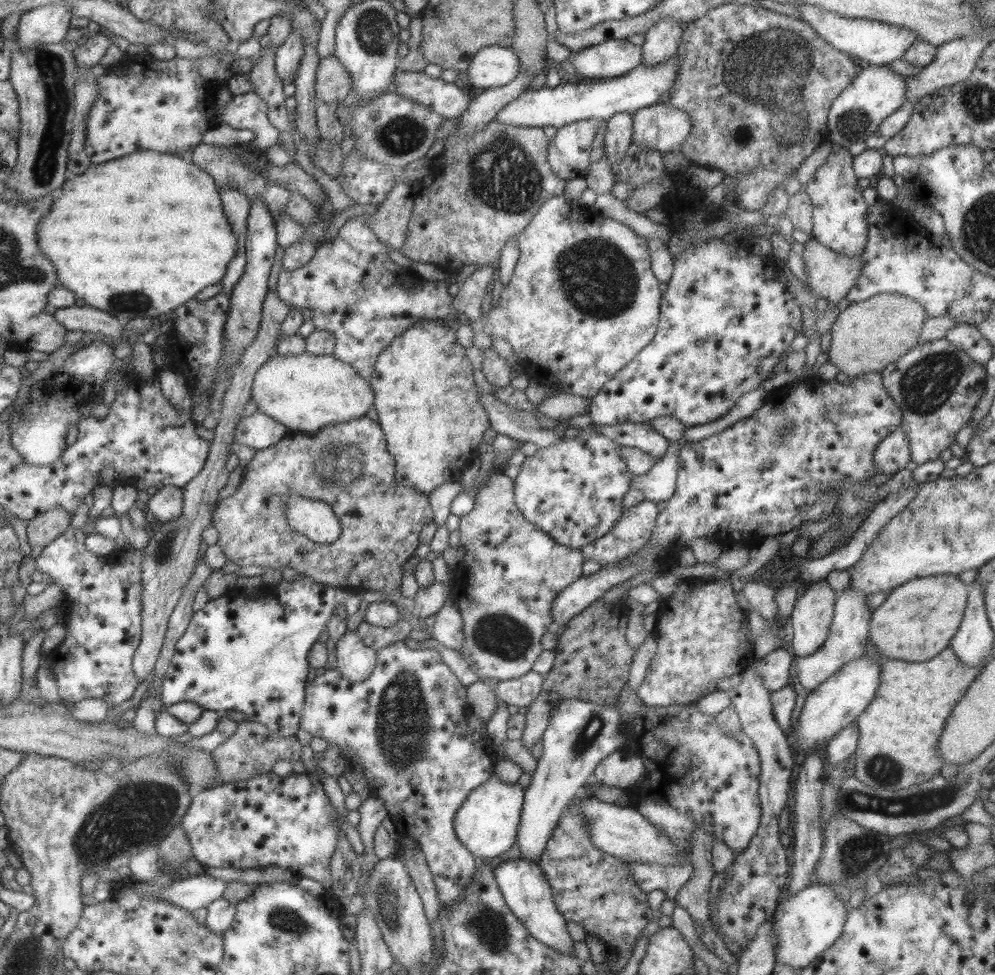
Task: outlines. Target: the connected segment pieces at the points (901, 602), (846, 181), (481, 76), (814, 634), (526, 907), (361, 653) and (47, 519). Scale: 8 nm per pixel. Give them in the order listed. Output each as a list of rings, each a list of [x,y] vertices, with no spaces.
[[[942,574],[910,580],[892,589],[883,602],[872,610],[869,617],[869,642],[884,658],[907,662],[923,662],[939,654],[948,646],[953,634],[959,628],[969,586],[965,586],[955,574]]]
[[[847,149],[831,152],[822,166],[811,173],[804,191],[812,206],[812,232],[819,244],[845,256],[860,254],[867,238],[868,205],[861,197],[861,188],[852,169],[852,156]]]
[[[485,46],[473,53],[466,68],[467,82],[473,91],[499,88],[509,84],[521,72],[519,59],[509,47]]]
[[[820,579],[806,584],[803,594],[794,600],[788,616],[793,631],[790,649],[793,656],[807,656],[823,646],[829,634],[836,595],[827,581]]]
[[[514,859],[499,863],[492,871],[507,908],[517,917],[517,920],[522,922],[525,930],[537,942],[548,946],[551,950],[574,956],[574,940],[567,932],[567,921],[555,908],[550,886],[543,876],[540,866],[530,860]]]
[[[355,632],[339,633],[339,640],[335,643],[337,669],[349,682],[363,680],[376,663],[376,651],[361,644]]]
[[[59,507],[38,514],[32,520],[27,521],[27,541],[29,547],[41,546],[47,547],[47,544],[53,542],[68,527],[70,527],[71,514]]]

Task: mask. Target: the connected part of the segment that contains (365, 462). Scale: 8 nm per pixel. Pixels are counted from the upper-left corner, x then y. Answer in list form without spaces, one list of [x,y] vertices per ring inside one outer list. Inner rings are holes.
[[[363,416],[356,419],[351,419],[350,421],[334,422],[331,424],[324,424],[320,426],[315,433],[307,434],[305,431],[289,431],[285,433],[275,444],[268,446],[267,448],[256,450],[252,459],[247,463],[246,468],[243,470],[243,476],[240,481],[239,486],[229,498],[219,500],[216,505],[215,511],[212,514],[212,526],[218,533],[217,545],[221,548],[223,555],[227,558],[227,562],[233,562],[237,566],[237,571],[235,571],[236,578],[241,578],[241,576],[251,577],[260,576],[265,571],[277,570],[281,571],[283,568],[291,568],[296,573],[297,576],[303,575],[313,582],[320,582],[321,584],[339,586],[345,588],[352,588],[358,590],[380,590],[384,591],[385,594],[390,595],[391,603],[399,608],[404,608],[408,610],[409,613],[415,615],[417,618],[424,620],[428,616],[433,616],[436,612],[443,606],[443,603],[448,599],[449,588],[447,586],[440,585],[429,585],[425,588],[420,588],[419,591],[412,598],[403,598],[399,592],[400,584],[402,581],[403,565],[415,556],[415,549],[421,543],[419,541],[419,534],[421,529],[426,523],[432,520],[432,510],[428,502],[428,495],[421,495],[415,491],[408,490],[404,486],[397,484],[393,478],[394,471],[394,460],[386,449],[385,435],[383,434],[382,428],[379,423],[370,420],[368,417]],[[287,496],[305,496],[311,500],[321,500],[325,502],[331,511],[337,517],[340,525],[340,536],[332,544],[319,544],[311,542],[295,532],[293,528],[287,525],[285,516],[283,516],[283,510],[281,510],[281,501],[285,501]]]

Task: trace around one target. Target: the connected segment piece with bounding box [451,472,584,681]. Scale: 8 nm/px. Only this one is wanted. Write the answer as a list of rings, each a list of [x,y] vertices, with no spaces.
[[[503,472],[489,473],[487,481],[474,492],[474,506],[470,512],[463,514],[459,518],[459,545],[465,550],[465,556],[457,564],[457,572],[455,572],[455,586],[451,592],[451,598],[456,602],[457,608],[462,618],[463,645],[457,652],[468,662],[469,668],[482,678],[496,678],[498,681],[514,679],[522,677],[526,672],[531,670],[532,664],[542,651],[541,638],[543,634],[550,629],[550,604],[558,595],[558,592],[565,588],[571,582],[580,578],[582,564],[584,562],[583,555],[579,553],[578,548],[562,546],[553,541],[543,530],[539,530],[531,522],[527,522],[522,518],[521,512],[515,507],[513,501],[514,481],[511,480]]]

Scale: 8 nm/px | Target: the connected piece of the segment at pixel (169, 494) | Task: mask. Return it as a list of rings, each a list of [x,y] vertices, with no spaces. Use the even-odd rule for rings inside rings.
[[[163,486],[147,500],[144,511],[150,518],[162,523],[177,518],[183,508],[183,490],[175,486]]]

